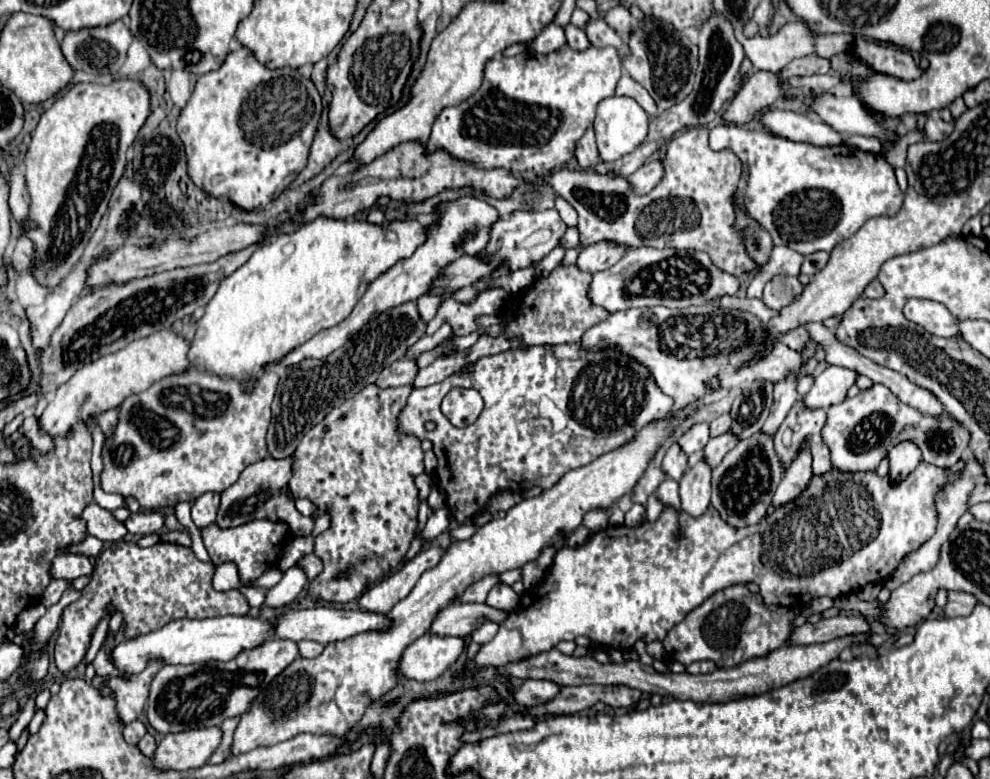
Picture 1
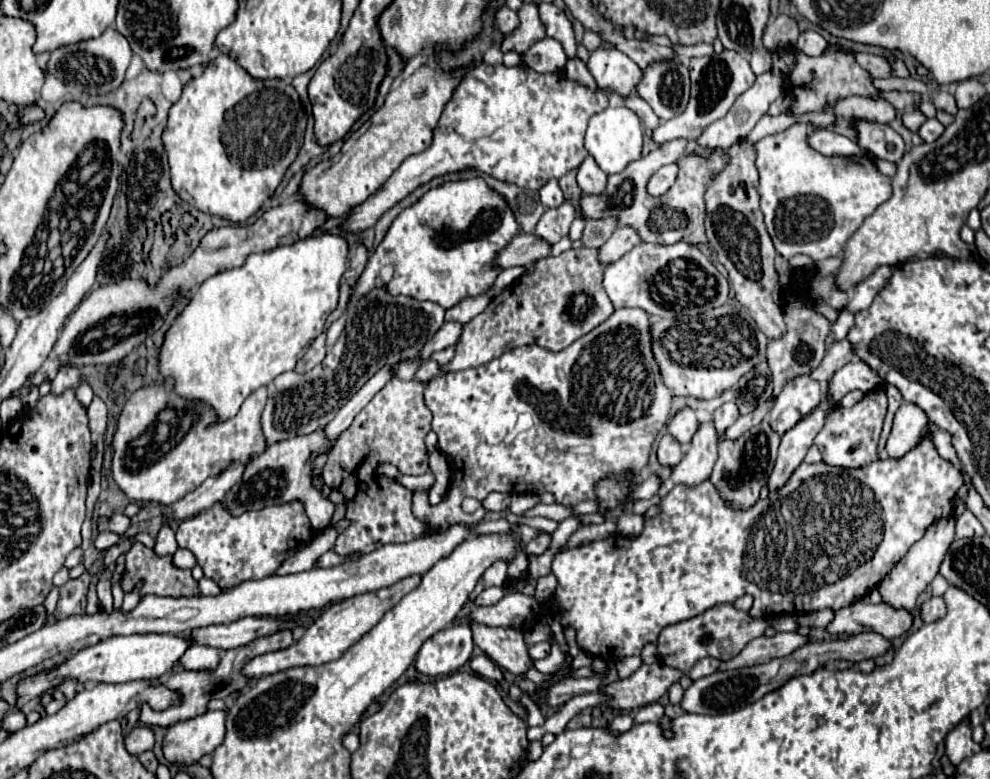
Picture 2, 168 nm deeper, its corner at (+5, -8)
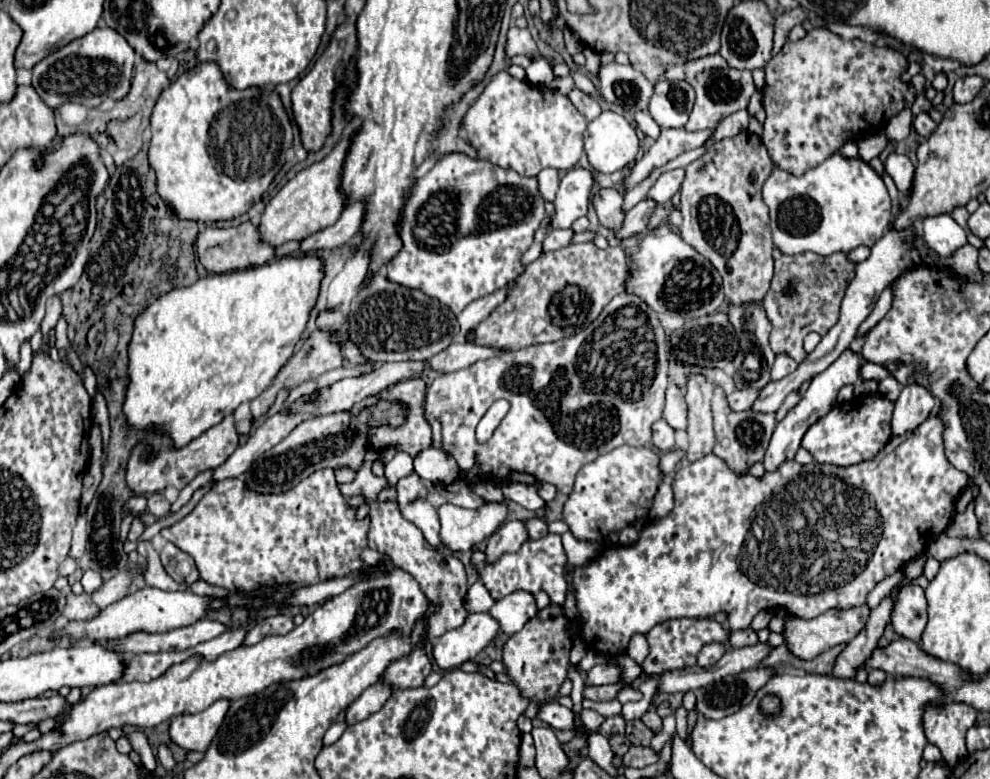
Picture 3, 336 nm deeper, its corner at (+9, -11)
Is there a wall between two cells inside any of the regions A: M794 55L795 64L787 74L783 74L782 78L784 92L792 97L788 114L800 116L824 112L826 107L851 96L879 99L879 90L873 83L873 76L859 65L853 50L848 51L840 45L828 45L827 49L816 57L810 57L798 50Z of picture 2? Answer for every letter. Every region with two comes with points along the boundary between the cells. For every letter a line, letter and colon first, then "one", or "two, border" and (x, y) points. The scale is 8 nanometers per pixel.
A: one

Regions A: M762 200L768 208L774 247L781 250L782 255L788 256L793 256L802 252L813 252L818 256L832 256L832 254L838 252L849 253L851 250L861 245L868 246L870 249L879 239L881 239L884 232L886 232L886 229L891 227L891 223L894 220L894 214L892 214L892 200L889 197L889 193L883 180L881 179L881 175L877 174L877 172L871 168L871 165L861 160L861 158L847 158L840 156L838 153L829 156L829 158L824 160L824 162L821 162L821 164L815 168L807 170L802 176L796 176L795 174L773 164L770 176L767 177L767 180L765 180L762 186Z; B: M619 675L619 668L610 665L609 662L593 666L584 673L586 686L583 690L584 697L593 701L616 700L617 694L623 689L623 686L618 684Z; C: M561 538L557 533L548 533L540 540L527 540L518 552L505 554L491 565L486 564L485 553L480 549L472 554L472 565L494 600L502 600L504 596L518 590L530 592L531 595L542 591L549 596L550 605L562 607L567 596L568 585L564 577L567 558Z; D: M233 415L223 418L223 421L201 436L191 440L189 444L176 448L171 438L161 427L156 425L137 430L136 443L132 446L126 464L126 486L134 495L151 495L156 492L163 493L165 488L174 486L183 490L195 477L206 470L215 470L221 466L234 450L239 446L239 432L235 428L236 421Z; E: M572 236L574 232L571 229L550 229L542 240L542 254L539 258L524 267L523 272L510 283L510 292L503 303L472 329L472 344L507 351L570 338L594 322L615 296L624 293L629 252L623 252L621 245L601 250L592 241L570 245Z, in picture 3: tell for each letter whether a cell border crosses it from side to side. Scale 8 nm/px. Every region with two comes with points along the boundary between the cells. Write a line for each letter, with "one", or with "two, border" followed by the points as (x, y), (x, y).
A: one
B: two, border (617, 683), (601, 685), (586, 687)
C: one
D: one
E: two, border (569, 245), (555, 249), (542, 253)

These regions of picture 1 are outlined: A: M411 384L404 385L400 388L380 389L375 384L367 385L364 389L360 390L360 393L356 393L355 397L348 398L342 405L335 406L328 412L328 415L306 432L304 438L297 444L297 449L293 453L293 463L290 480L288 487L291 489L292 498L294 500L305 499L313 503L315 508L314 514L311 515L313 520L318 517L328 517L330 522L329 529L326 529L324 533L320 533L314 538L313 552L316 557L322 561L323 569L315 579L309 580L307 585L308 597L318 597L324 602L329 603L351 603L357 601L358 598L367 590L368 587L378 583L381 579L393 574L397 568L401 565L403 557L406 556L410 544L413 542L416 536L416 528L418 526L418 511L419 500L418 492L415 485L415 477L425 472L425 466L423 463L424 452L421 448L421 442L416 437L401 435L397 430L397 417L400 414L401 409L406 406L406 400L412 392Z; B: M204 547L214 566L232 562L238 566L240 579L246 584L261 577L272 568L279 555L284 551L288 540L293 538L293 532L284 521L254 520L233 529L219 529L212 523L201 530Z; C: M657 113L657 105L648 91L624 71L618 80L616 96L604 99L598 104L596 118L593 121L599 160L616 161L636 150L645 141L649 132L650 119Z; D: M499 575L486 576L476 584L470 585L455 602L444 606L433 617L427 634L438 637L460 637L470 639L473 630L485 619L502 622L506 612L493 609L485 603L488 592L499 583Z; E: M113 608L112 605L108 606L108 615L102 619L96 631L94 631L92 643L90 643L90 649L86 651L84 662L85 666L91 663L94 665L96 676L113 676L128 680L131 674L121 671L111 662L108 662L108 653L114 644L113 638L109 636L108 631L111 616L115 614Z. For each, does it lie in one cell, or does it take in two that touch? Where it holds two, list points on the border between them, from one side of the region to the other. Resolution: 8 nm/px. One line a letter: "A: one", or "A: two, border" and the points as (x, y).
A: one
B: one
C: two, border (616, 96), (625, 95), (633, 98), (650, 118)
D: two, border (454, 602), (469, 603), (484, 603)
E: two, border (109, 636), (97, 651), (92, 663)

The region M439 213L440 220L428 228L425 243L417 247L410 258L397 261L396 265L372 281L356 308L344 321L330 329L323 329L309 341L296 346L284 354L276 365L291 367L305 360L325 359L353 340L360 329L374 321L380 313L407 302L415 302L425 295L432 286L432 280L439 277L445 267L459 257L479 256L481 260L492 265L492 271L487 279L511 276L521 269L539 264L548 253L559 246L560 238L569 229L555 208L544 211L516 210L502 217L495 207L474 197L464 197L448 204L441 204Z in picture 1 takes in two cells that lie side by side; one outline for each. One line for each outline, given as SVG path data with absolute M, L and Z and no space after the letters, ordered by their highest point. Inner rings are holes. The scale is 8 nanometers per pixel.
M464 197L448 204L441 204L439 213L440 220L428 228L425 243L417 247L410 258L397 261L396 265L372 281L356 308L344 321L330 329L323 329L309 341L296 346L295 349L284 354L276 365L291 367L305 360L325 359L348 344L348 341L353 340L360 329L374 321L380 313L407 302L415 302L430 290L432 280L439 277L445 267L455 259L464 255L479 256L480 250L484 250L484 246L488 243L490 226L499 218L499 211L495 207L474 197Z
M555 208L544 211L516 210L506 217L499 216L498 221L490 226L488 243L479 254L481 260L493 266L487 279L511 276L521 269L536 266L548 256L548 253L559 246L559 240L567 229L568 226L562 221Z

